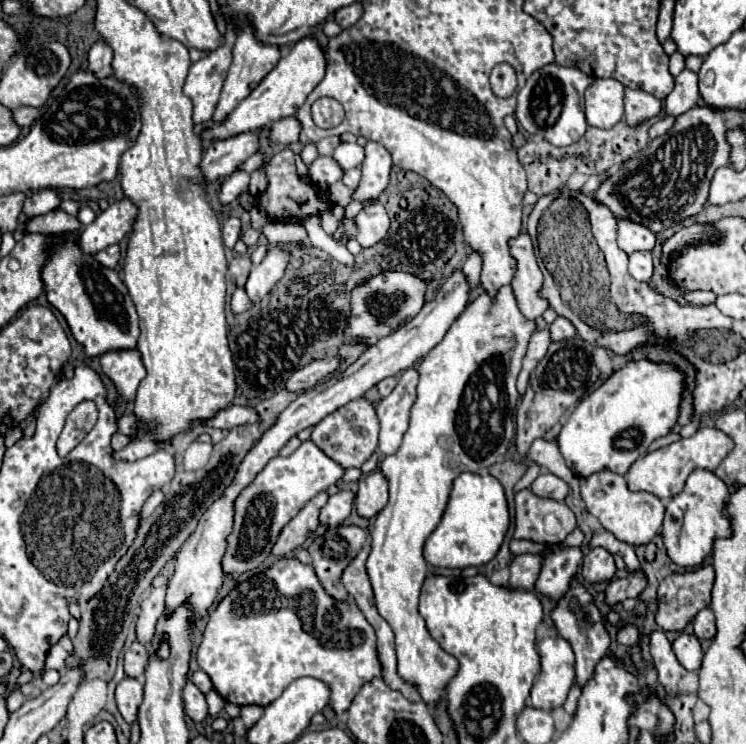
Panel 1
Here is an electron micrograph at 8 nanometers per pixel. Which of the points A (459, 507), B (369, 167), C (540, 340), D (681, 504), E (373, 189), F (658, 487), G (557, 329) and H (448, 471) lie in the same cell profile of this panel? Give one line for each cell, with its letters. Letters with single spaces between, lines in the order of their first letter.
A
B E
C
D
F
G
H

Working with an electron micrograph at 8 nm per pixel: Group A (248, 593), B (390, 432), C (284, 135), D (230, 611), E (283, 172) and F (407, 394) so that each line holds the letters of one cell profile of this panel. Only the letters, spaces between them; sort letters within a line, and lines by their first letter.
A D
B F
C
E

